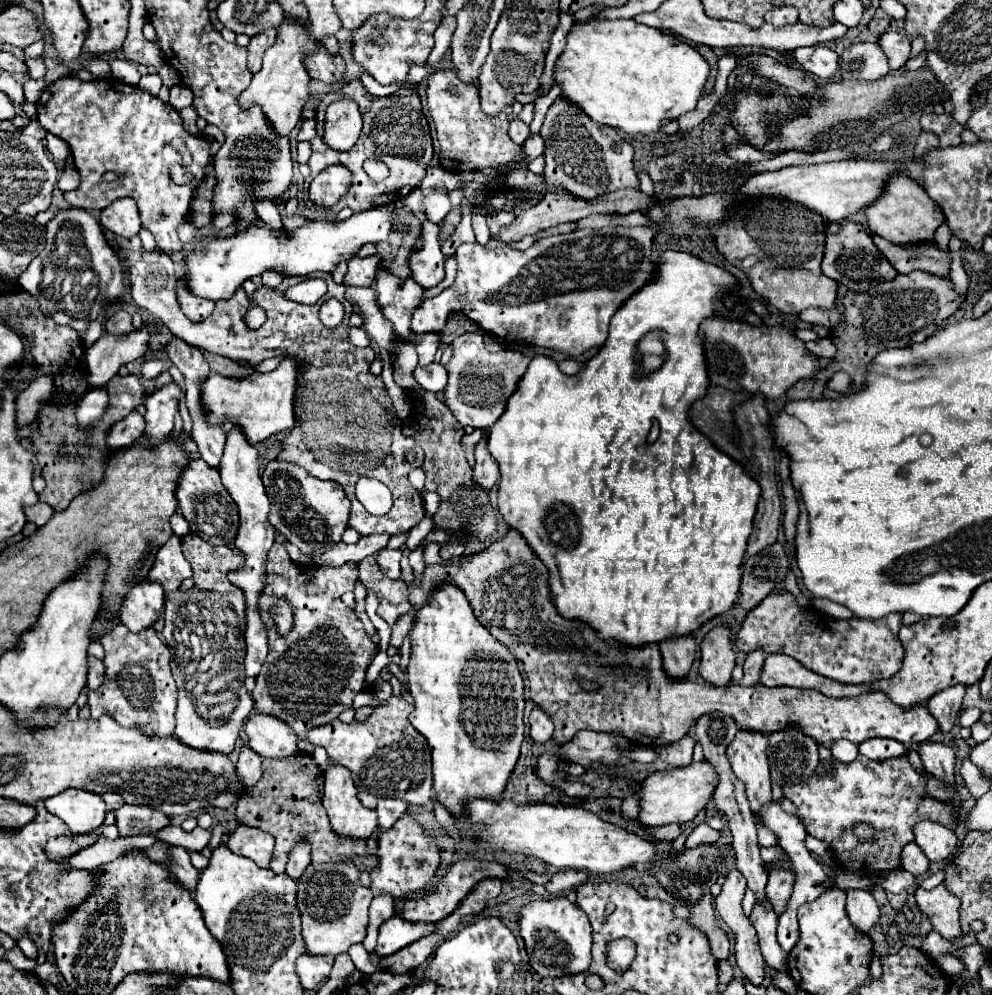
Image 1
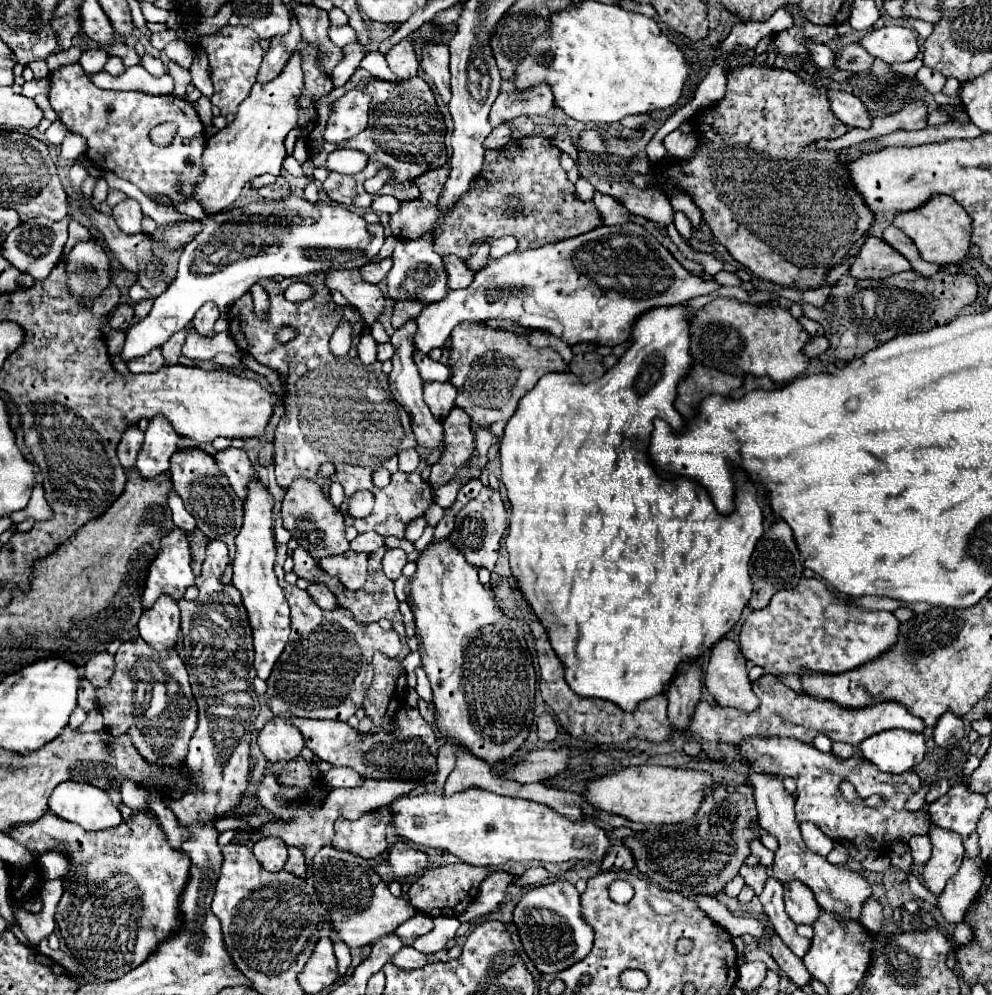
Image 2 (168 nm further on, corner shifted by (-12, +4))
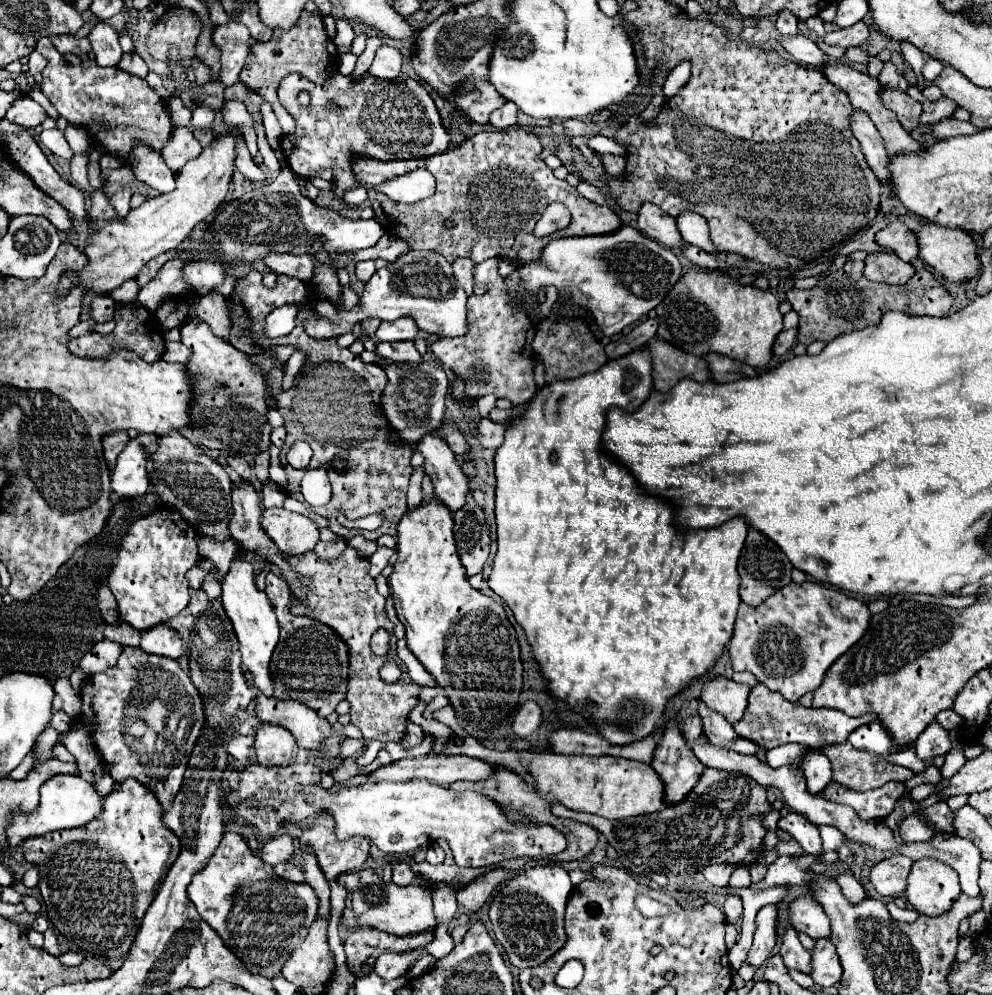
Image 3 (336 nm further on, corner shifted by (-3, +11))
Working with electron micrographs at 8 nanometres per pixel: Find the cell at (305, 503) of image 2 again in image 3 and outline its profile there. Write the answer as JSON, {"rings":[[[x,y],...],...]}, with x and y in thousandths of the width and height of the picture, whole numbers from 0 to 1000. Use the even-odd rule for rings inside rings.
{"rings":[[[287,511],[265,513],[265,533],[289,559],[303,559],[322,545],[322,531],[316,523]]]}

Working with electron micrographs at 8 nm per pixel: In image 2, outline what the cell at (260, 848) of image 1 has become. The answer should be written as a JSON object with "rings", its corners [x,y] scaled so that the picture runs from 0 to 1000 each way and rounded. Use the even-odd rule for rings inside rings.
{"rings":[[[264,841],[256,847],[254,855],[268,875],[282,875],[290,863],[288,847],[280,841]]]}

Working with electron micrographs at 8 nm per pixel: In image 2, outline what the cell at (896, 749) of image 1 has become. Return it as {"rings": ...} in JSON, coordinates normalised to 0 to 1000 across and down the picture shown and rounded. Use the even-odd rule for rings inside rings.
{"rings":[[[897,733],[867,747],[869,759],[877,763],[887,775],[909,777],[929,765],[933,749],[929,737],[911,733]]]}

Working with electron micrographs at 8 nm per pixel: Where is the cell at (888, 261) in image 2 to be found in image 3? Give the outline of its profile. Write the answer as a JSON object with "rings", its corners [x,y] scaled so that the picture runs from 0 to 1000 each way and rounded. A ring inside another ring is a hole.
{"rings":[[[884,253],[884,255],[876,255],[876,259],[872,261],[870,275],[882,283],[912,285],[922,275],[922,269],[920,265],[910,263],[900,253]]]}

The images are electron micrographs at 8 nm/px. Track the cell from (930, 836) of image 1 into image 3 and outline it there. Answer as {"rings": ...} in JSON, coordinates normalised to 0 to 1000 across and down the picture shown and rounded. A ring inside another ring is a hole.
{"rings":[[[928,862],[920,868],[914,882],[912,905],[926,919],[951,921],[959,915],[967,896],[965,878],[955,868],[941,862]]]}

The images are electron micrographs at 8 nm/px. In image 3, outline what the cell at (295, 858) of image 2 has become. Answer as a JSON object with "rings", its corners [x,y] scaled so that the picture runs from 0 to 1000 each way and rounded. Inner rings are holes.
{"rings":[[[279,868],[279,870],[275,870],[275,876],[277,876],[277,880],[281,880],[281,882],[285,882],[285,884],[291,884],[291,886],[307,886],[307,880],[305,876],[299,872],[299,870],[293,868]]]}

